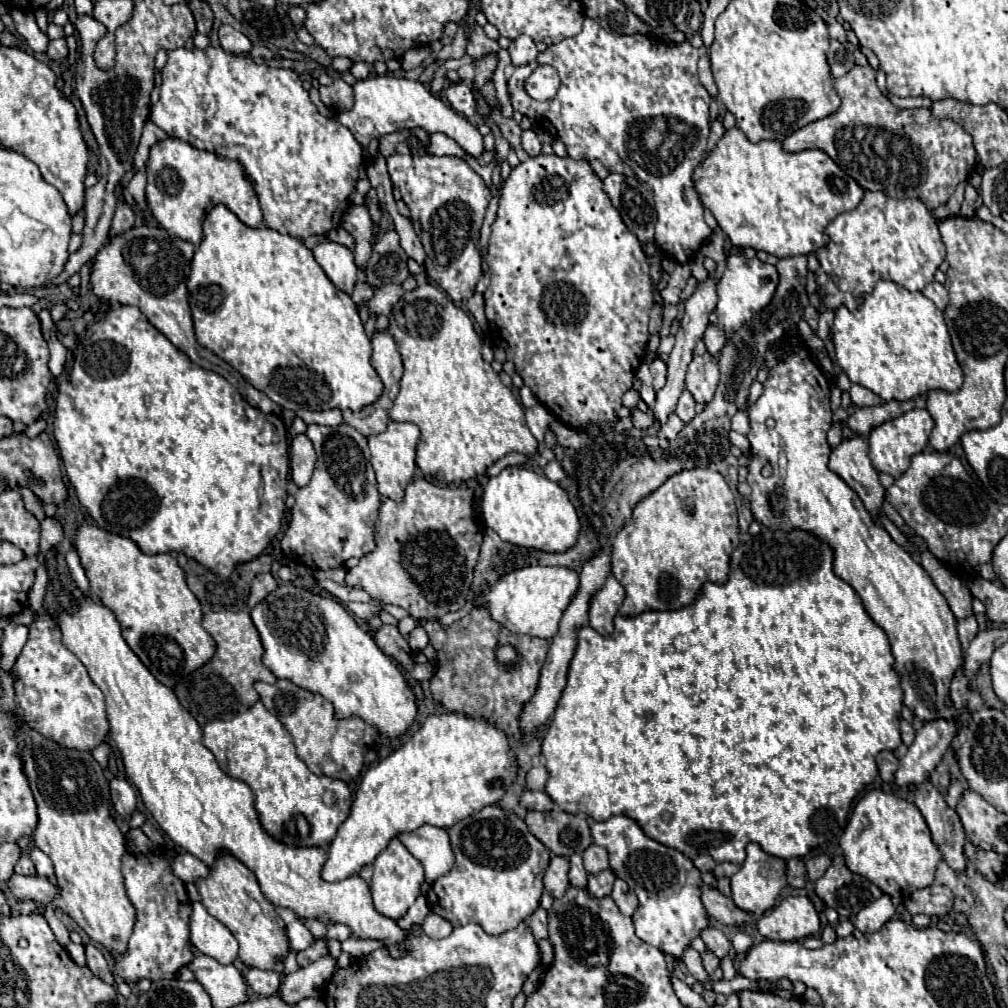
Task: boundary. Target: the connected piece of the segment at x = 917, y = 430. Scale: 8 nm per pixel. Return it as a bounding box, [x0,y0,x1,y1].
[869,408,933,478]

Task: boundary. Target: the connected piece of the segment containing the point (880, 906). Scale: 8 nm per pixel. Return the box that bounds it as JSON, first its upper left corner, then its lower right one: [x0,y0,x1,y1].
[855,894,895,932]

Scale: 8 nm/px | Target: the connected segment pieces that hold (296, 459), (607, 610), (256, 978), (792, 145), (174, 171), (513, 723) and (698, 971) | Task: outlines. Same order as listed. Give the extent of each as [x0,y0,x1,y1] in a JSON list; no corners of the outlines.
[[291,434,315,486],[589,576,625,638],[245,968,281,996],[783,66,975,210],[147,138,263,246],[423,608,547,736],[679,948,709,988]]

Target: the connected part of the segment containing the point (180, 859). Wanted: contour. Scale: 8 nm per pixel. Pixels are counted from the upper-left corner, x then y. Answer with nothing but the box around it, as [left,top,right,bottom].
[173,852,209,882]

